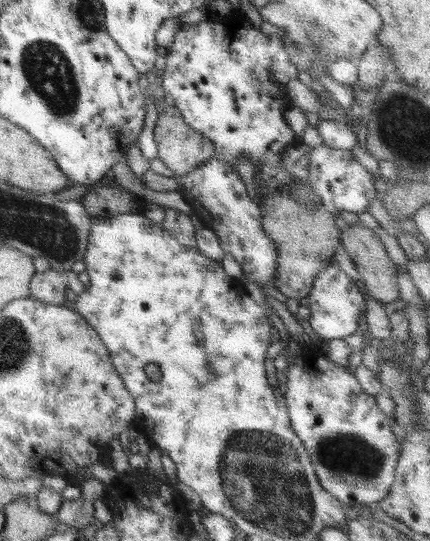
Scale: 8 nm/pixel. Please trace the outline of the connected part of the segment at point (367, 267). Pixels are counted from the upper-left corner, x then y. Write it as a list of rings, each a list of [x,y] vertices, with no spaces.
[[[361,223],[347,226],[341,232],[341,246],[350,255],[350,259],[354,262],[356,269],[362,280],[364,280],[365,288],[374,300],[378,300],[384,305],[392,303],[400,299],[398,284],[398,267],[387,255],[384,244],[379,237],[368,227],[364,227]]]

